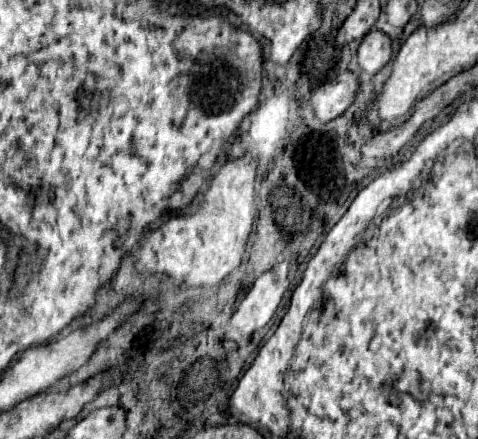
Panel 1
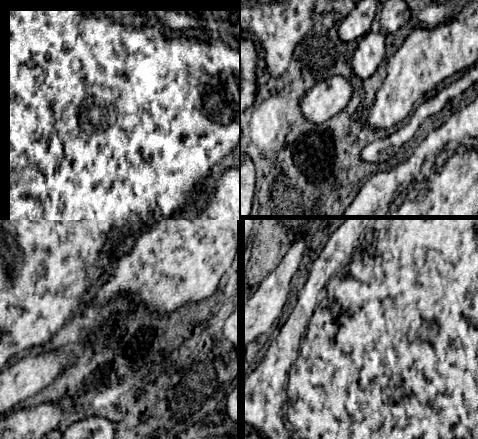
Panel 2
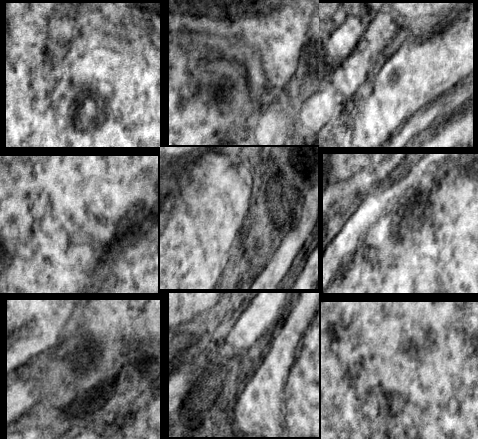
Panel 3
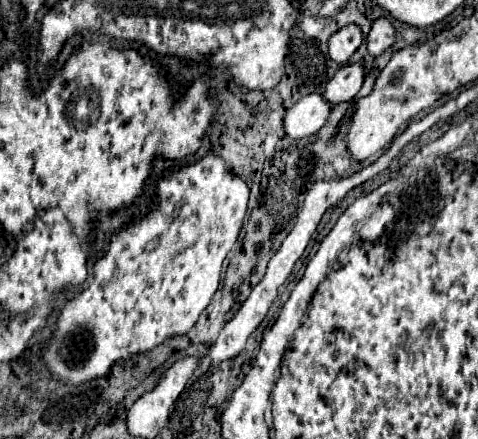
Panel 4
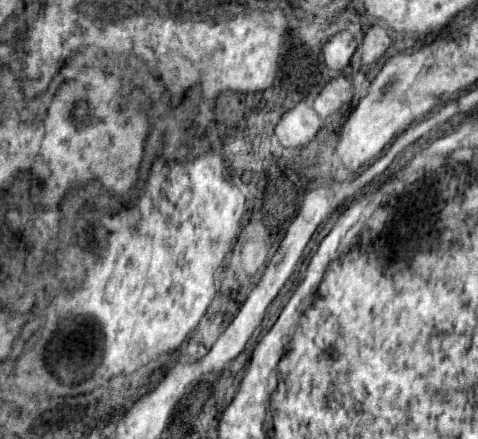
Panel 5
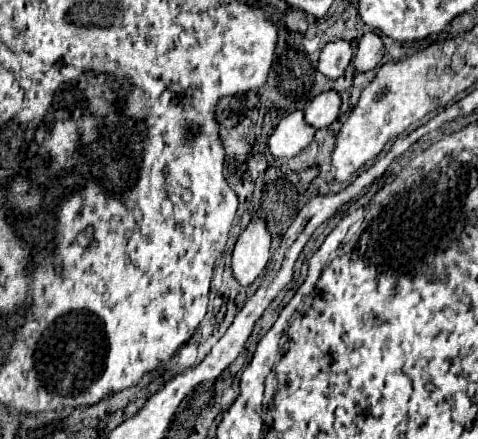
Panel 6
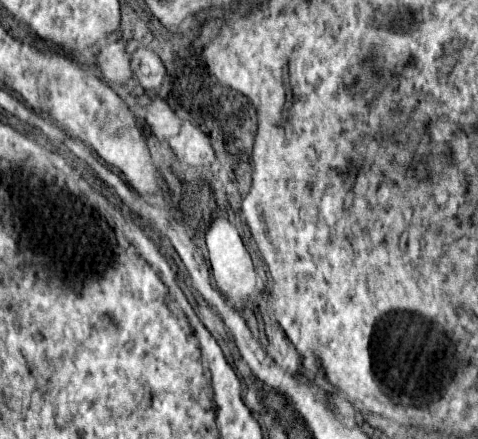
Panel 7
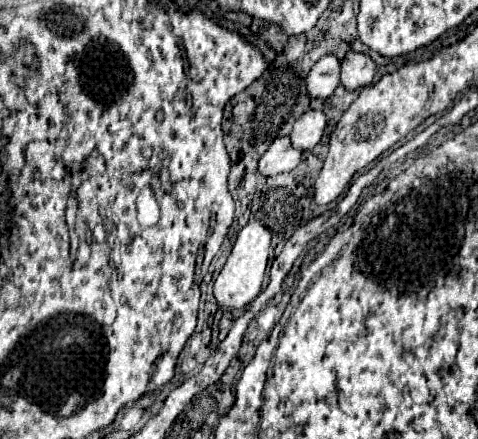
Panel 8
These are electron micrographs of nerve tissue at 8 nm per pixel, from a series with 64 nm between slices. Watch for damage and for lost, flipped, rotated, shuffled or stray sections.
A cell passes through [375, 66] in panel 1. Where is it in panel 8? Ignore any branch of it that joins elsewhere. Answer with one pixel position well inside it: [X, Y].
[308, 131]

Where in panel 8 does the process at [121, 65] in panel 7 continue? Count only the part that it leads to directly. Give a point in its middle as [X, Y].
[358, 70]

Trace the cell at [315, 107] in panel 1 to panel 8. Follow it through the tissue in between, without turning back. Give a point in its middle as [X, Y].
[281, 159]

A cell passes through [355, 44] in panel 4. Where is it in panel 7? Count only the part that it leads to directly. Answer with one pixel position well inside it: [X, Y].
[148, 71]

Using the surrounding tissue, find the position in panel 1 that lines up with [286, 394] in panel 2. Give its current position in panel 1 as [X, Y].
[280, 394]

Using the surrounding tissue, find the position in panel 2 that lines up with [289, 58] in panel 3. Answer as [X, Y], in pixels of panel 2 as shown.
[282, 54]

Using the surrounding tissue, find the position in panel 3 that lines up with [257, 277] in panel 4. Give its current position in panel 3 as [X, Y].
[256, 273]

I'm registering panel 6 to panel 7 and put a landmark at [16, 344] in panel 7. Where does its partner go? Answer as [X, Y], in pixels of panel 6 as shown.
[461, 344]

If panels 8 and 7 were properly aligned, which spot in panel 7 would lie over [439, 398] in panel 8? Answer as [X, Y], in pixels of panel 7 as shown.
[38, 398]

